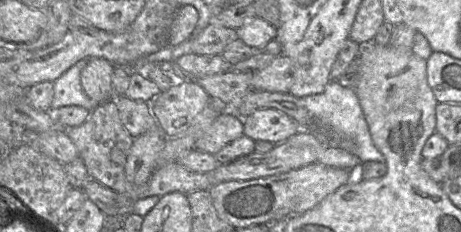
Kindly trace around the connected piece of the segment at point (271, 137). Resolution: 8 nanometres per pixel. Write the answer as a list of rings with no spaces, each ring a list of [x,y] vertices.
[[[258,109],[243,118],[244,135],[254,141],[279,144],[301,129],[287,114],[276,109]]]

